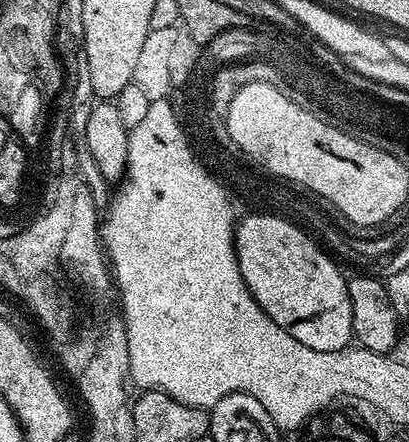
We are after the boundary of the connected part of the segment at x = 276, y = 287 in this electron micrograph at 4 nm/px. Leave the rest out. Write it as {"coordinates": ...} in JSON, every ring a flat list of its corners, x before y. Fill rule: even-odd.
{"coordinates":[[242,218,235,227,235,246,237,248,237,260,239,261,239,273,243,277,247,289,253,294,253,300,263,309,263,313,267,313,267,317,271,317,271,321,275,321,275,325,287,329,287,333,291,333,291,337,295,337,295,341,303,341,303,345,307,345,310,349,341,351,354,342,349,285,346,276,341,276,340,269,316,247,315,243,312,238,301,239,301,235,297,235,297,231,293,231,293,227,285,227,285,223,277,223,277,219]]}

